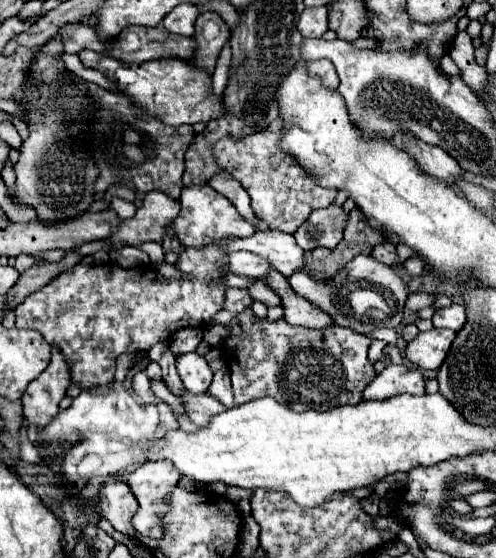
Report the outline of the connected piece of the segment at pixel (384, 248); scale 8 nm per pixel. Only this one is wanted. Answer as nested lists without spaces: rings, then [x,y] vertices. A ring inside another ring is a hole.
[[[381,242],[381,244],[377,244],[377,246],[373,248],[371,256],[373,256],[375,260],[387,264],[387,266],[393,266],[393,264],[395,264],[395,258],[397,258],[397,256],[395,256],[395,246],[393,246],[391,242]]]

